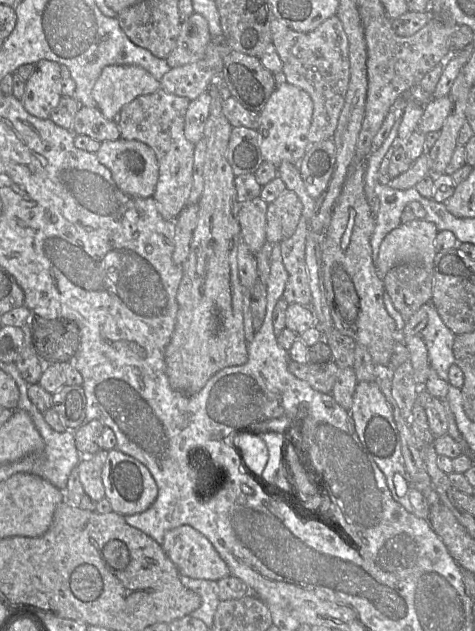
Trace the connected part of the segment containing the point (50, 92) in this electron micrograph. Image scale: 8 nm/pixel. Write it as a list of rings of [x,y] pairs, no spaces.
[[[42,59],[33,66],[33,72],[25,82],[25,91],[20,102],[30,115],[47,119],[61,99],[61,65]]]

